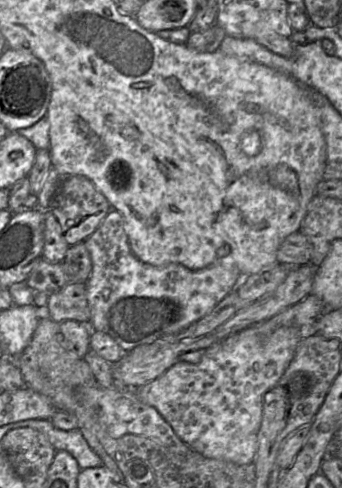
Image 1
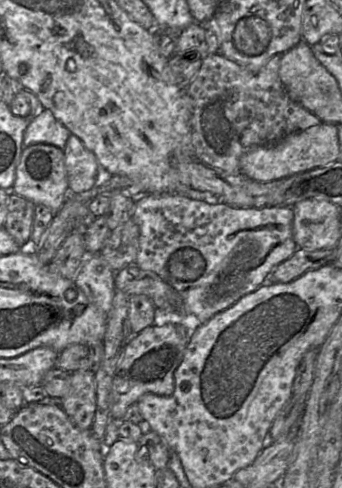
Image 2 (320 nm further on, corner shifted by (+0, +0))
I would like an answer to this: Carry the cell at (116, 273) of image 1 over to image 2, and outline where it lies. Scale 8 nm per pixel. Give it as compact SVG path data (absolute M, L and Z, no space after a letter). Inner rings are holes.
M149 194L135 198L135 207L131 217L139 226L139 251L135 264L142 270L153 272L164 282L171 285L178 293L181 303L177 309L160 309L166 312L178 312L184 315L194 315L202 324L217 313L227 309L236 303L240 298L251 293L263 285L276 266L290 258L298 249L293 238L294 211L289 206L273 207L236 207L224 202L213 202L206 200L195 200L184 195L177 194Z

